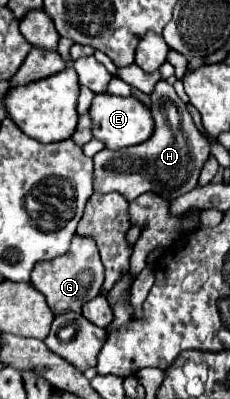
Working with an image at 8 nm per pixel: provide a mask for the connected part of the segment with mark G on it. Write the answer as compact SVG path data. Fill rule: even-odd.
M78 235L72 239L68 253L64 253L62 257L56 257L52 261L38 263L30 277L32 287L38 289L46 297L46 303L54 315L60 315L66 311L80 313L82 305L86 301L92 301L100 293L102 281L104 281L104 265L100 261L94 241L88 237L78 237Z

